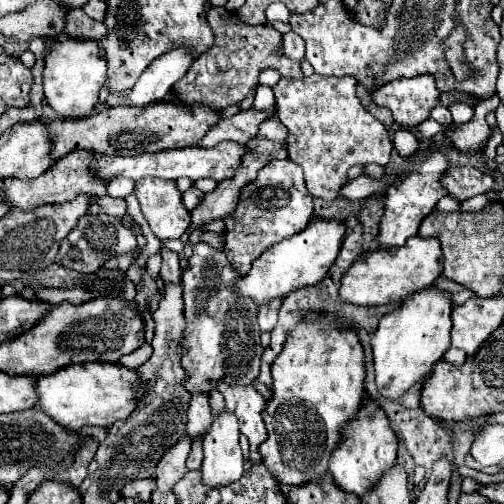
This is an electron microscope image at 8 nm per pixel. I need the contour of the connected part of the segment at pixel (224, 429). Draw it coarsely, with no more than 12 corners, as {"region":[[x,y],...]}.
{"region":[[234,412],[204,436],[202,482],[224,486],[244,472]]}

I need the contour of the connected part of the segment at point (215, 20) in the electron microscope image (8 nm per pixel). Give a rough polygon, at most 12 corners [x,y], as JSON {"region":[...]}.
{"region":[[212,6],[218,40],[174,84],[188,106],[240,104],[266,68],[302,78],[268,24]]}

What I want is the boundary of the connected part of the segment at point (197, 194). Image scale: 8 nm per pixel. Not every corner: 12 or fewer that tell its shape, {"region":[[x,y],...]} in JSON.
{"region":[[196,186],[182,194],[186,210],[202,202],[202,192]]}

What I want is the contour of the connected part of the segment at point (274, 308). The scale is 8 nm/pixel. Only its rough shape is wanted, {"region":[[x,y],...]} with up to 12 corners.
{"region":[[280,300],[258,310],[260,332],[272,332]]}

